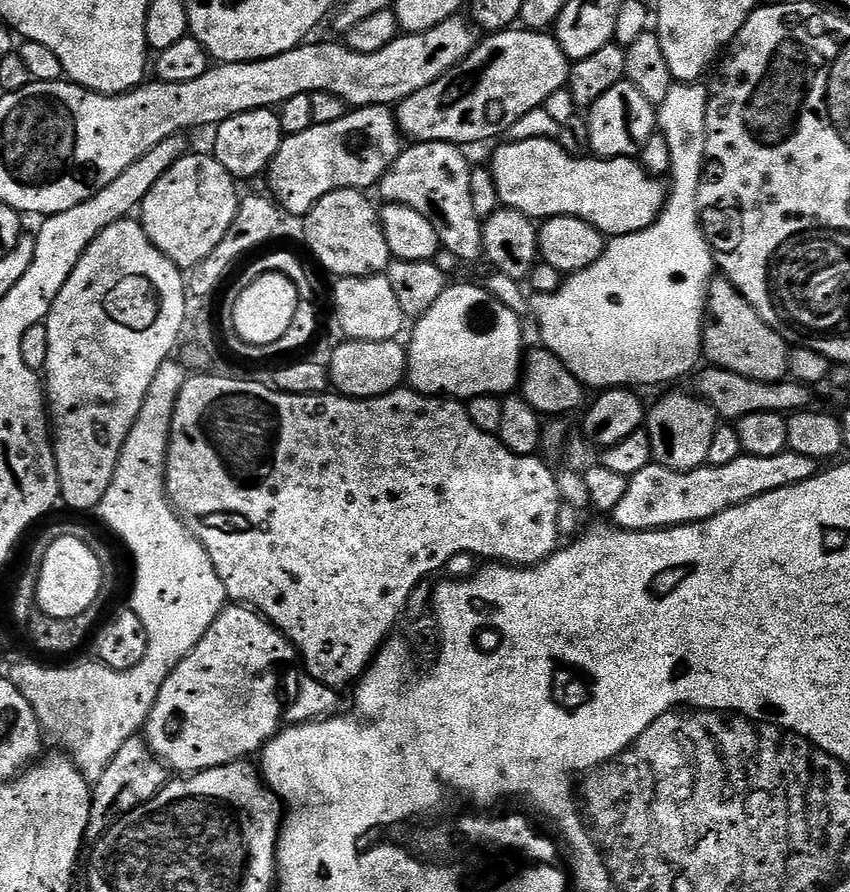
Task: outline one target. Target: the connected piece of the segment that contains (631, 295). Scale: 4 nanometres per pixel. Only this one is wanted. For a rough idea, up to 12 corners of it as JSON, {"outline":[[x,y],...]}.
{"outline":[[703,83],[658,105],[667,205],[535,297],[589,389],[702,360],[714,249]]}

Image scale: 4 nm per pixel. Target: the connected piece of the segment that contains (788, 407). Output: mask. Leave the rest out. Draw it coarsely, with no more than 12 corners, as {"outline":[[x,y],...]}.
{"outline":[[708,366],[695,395],[735,422],[746,414],[802,412],[813,389],[771,384]]}

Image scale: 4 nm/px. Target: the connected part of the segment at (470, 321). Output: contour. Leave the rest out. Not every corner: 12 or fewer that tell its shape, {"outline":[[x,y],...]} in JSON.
{"outline":[[456,284],[415,321],[407,383],[460,402],[522,379],[521,317]]}

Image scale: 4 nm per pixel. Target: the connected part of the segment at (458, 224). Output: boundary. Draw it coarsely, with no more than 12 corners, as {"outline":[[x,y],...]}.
{"outline":[[413,143],[379,182],[462,262],[484,255],[473,165],[455,144]]}

